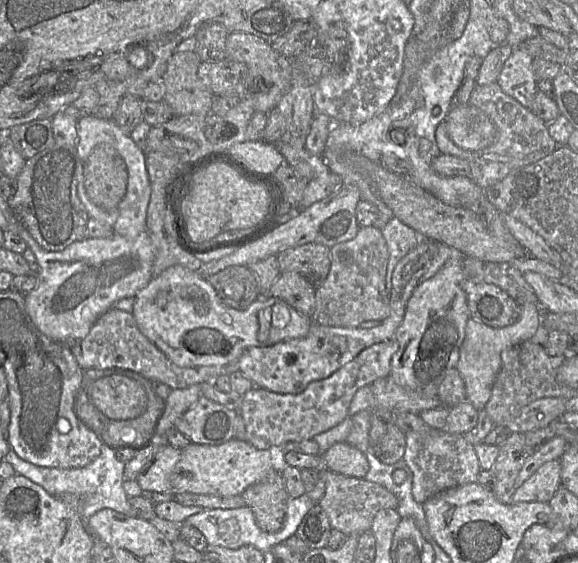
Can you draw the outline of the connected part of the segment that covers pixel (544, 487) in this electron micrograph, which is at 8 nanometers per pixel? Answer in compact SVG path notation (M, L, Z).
M561 461L544 463L512 495L512 503L549 502L561 485Z

